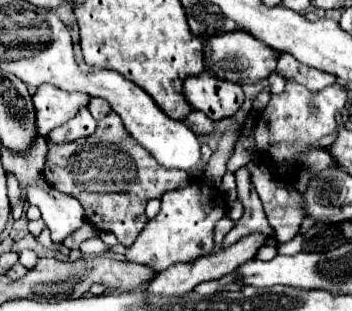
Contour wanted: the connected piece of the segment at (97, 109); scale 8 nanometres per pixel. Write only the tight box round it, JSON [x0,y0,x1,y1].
[89,99,111,121]

